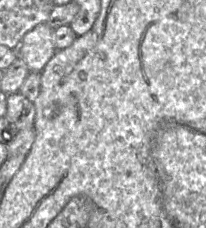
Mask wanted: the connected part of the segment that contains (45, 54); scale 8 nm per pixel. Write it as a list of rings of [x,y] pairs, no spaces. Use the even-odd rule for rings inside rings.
[[[46,22],[40,23],[24,35],[16,49],[18,58],[26,63],[30,73],[41,72],[56,53],[54,30]]]

